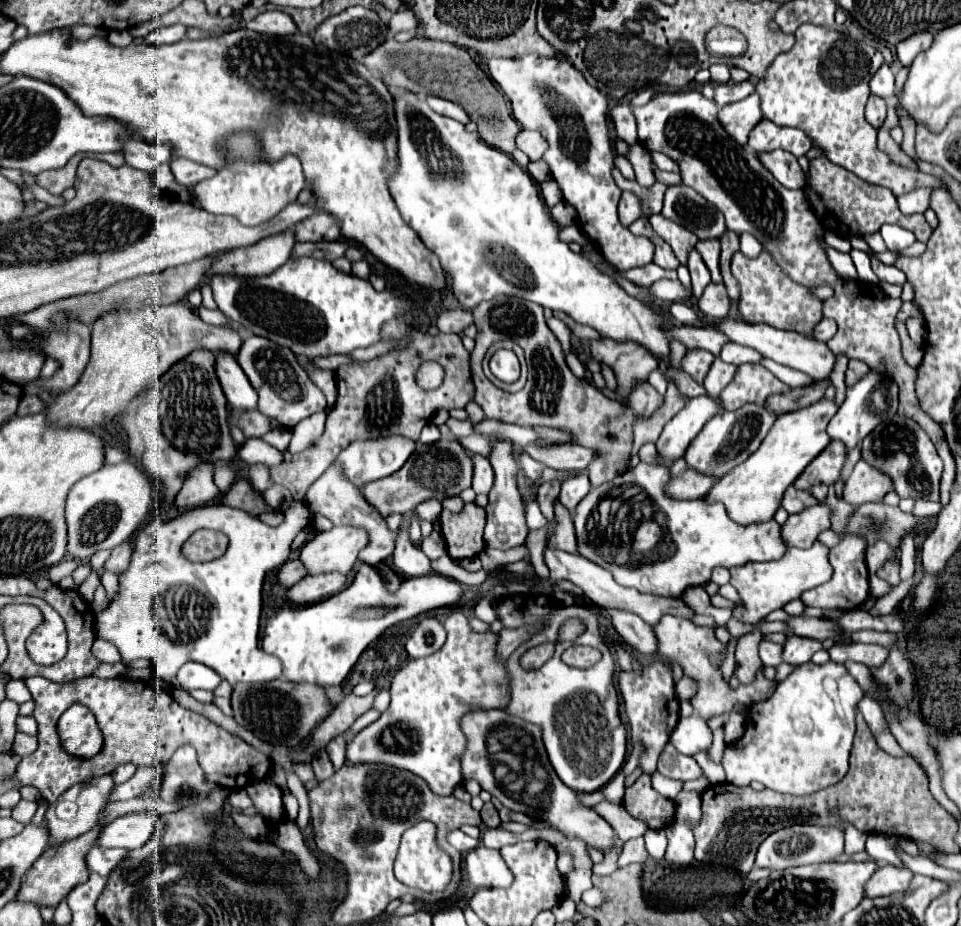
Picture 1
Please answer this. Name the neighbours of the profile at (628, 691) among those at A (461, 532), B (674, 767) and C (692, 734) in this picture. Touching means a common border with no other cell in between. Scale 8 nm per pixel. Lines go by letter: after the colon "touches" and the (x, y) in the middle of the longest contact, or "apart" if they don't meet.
A: apart
B: touches (659, 756)
C: touches (672, 729)

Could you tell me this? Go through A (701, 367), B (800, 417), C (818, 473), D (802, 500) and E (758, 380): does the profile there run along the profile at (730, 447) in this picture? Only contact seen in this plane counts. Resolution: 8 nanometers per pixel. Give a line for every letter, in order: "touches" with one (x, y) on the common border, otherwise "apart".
A: apart
B: touches (750, 453)
C: apart
D: apart
E: touches (741, 406)

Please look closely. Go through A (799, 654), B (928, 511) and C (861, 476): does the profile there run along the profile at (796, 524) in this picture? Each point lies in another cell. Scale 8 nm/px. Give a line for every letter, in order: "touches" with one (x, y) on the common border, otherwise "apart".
A: apart
B: apart
C: apart

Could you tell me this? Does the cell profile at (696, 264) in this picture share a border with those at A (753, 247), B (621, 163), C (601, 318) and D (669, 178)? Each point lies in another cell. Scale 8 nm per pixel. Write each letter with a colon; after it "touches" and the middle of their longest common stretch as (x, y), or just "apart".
A: apart
B: apart
C: apart
D: apart

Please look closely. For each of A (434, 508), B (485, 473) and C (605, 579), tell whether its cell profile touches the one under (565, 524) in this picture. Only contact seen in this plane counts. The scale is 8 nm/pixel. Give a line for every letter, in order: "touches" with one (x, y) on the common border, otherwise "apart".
A: apart
B: apart
C: touches (561, 550)

